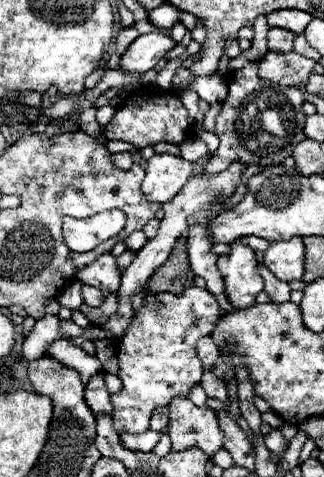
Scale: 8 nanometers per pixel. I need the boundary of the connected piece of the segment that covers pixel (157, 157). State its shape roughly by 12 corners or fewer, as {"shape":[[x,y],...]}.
{"shape":[[181,156],[147,160],[143,194],[171,202],[193,174]]}

